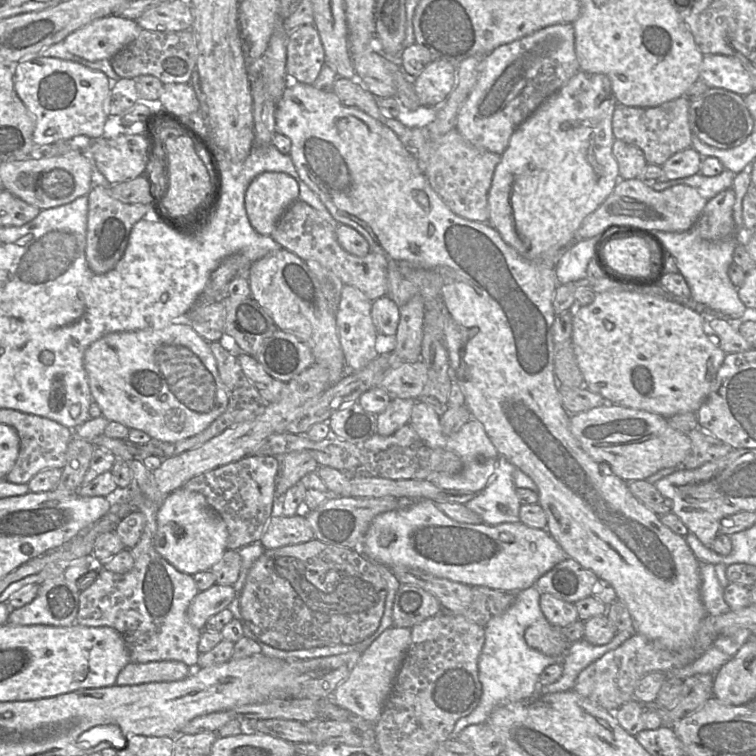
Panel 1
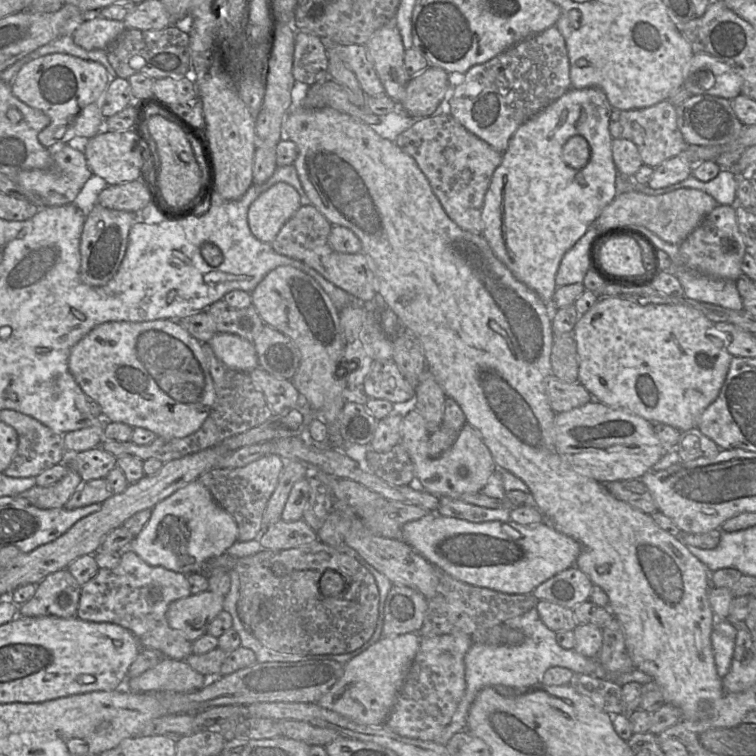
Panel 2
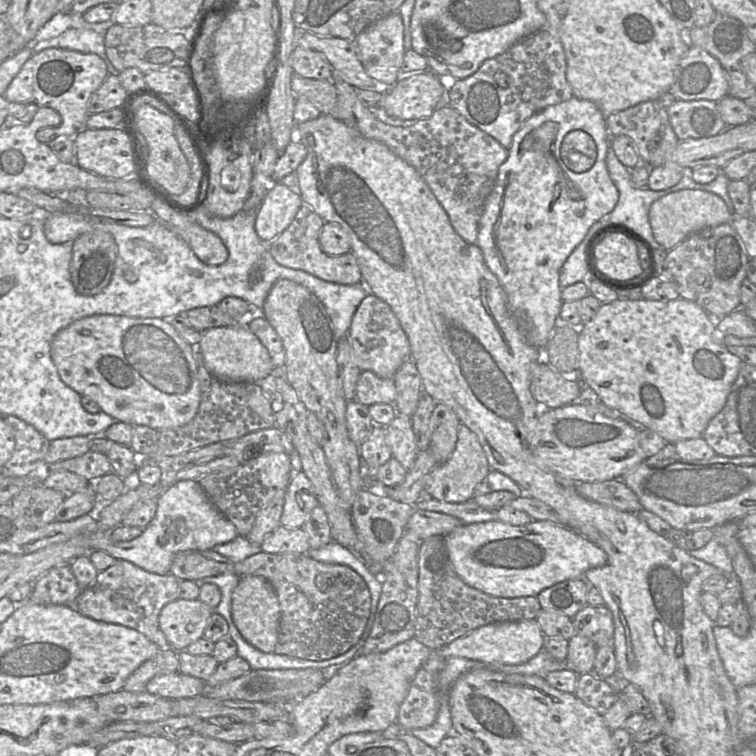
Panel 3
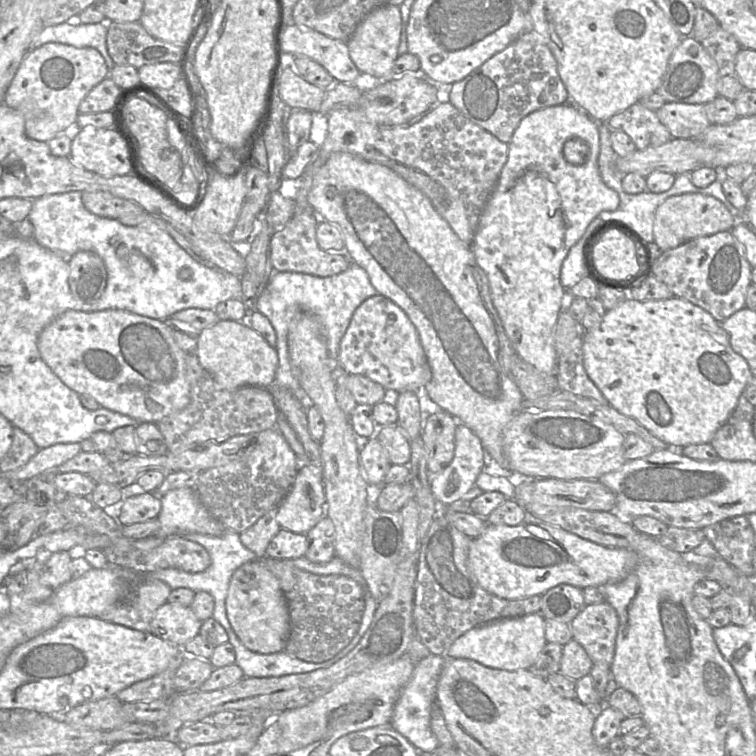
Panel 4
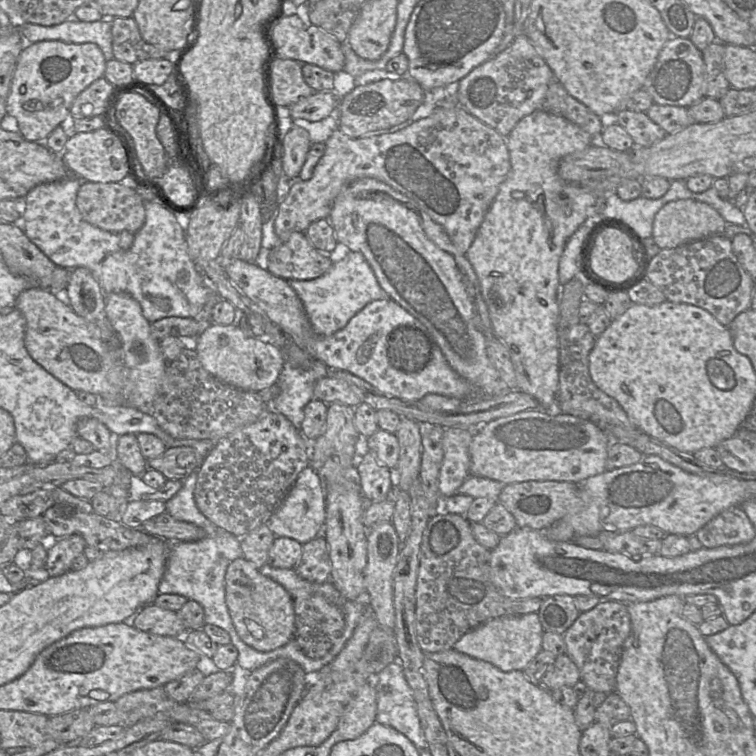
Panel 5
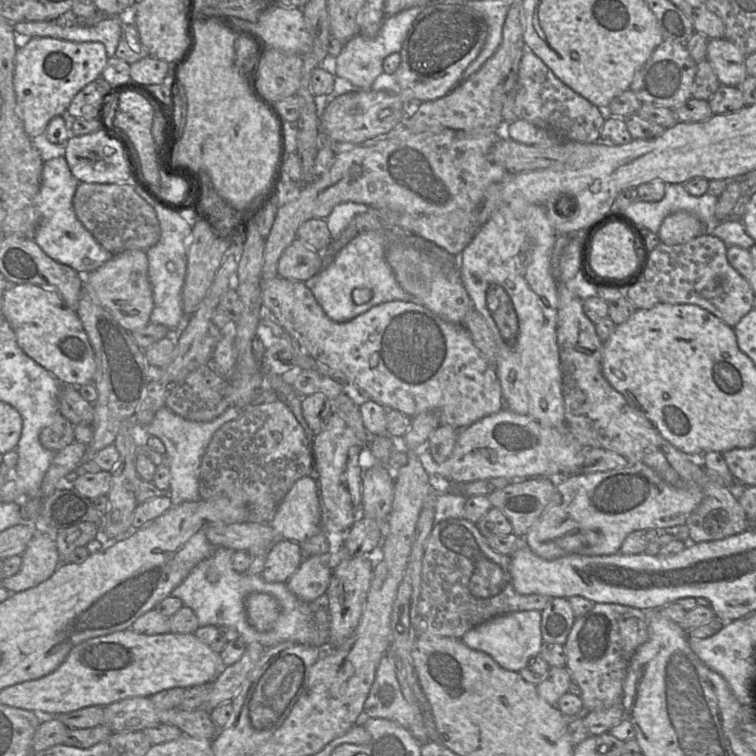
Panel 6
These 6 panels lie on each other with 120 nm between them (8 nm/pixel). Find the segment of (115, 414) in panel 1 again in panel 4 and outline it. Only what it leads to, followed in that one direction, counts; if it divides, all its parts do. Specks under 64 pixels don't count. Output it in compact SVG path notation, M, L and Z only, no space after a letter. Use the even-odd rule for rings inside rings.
M121 309L84 312L67 310L50 322L37 342L42 360L77 394L92 396L101 407L146 423L157 423L184 409L190 402L185 352L176 344L172 330L162 320Z

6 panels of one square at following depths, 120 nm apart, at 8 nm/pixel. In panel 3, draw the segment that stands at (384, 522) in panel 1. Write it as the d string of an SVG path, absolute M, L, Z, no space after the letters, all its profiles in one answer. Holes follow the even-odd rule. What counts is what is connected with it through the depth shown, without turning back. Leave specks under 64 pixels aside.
M500 520L462 523L444 536L450 562L456 574L469 586L501 598L537 596L542 590L559 582L582 578L590 569L607 563L607 554L578 532L551 521L532 520L526 525L514 526Z

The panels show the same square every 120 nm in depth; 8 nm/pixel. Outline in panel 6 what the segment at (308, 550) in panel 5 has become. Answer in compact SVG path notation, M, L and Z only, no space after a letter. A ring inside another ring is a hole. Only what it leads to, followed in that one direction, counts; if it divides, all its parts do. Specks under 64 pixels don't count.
M333 552L304 557L286 585L298 599L312 603L326 593L332 570Z

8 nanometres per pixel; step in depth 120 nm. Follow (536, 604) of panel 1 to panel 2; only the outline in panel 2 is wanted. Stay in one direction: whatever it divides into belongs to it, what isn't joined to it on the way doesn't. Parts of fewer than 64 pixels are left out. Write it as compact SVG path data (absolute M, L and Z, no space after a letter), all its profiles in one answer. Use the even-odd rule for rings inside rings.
M536 606L525 614L509 619L503 624L521 631L524 634L523 642L518 645L473 643L464 658L465 694L451 722L434 742L446 745L454 734L466 729L471 704L476 695L485 687L502 685L512 688L530 688L541 683L545 671L551 667L567 668L576 676L599 672L599 663L595 658L582 656L574 649L564 649L557 643L556 633L542 622Z

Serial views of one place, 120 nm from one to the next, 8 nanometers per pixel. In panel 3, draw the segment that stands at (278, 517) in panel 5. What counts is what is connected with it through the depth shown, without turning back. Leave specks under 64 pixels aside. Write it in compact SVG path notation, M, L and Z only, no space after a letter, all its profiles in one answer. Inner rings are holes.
M303 471L294 472L285 495L281 525L286 528L300 528L319 505L311 481Z

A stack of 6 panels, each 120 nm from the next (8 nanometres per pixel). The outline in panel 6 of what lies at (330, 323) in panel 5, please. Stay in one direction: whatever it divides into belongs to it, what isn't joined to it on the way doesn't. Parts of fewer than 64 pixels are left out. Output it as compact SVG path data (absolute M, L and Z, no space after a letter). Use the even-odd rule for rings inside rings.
M380 231L362 232L345 245L335 256L333 261L323 268L316 276L305 282L312 291L315 299L322 307L327 317L333 322L344 323L367 312L372 307L390 301L411 301L412 296L405 292L398 284L395 275L386 260L386 238ZM356 288L367 288L371 291L371 299L361 305L352 301L352 291Z

